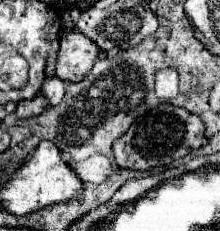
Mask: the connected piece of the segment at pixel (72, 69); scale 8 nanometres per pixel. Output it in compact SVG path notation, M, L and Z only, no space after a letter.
M78 31L68 33L60 39L58 59L56 59L56 77L62 81L80 81L94 65L100 49L94 41L84 37Z

